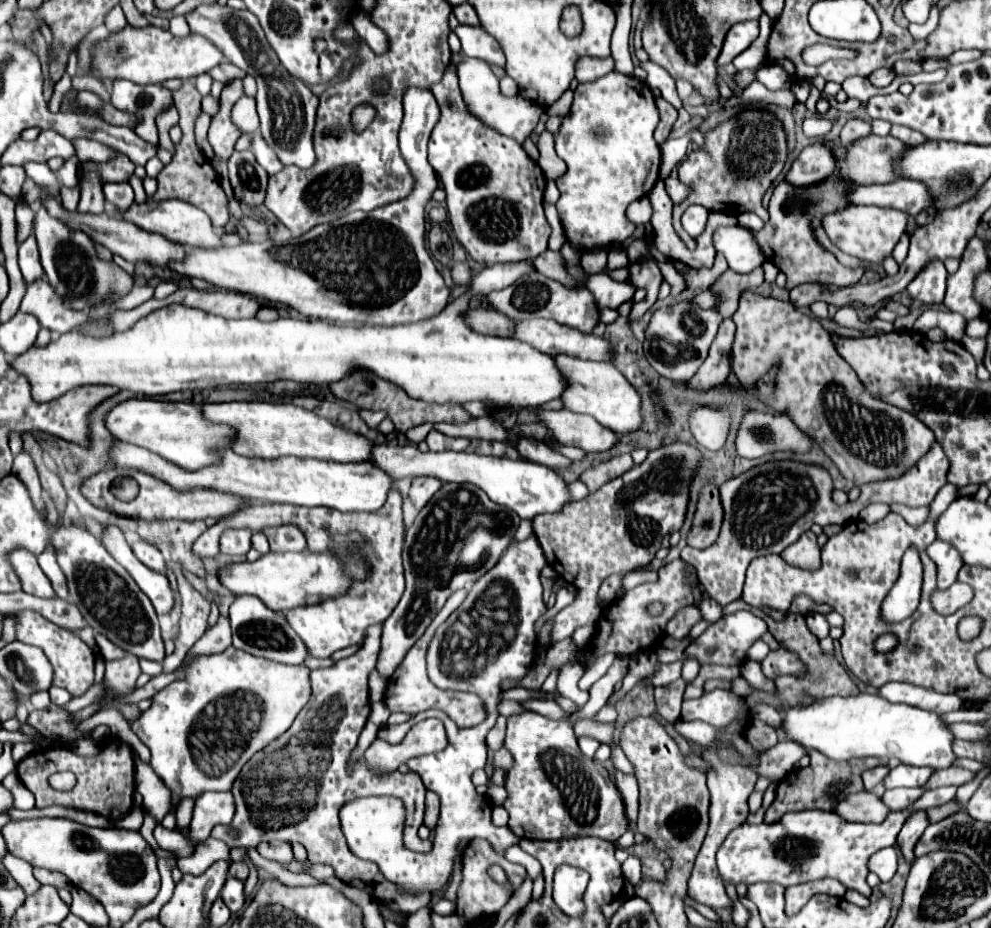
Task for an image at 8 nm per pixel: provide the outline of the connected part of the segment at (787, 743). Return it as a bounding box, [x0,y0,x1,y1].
[758,739,806,781]

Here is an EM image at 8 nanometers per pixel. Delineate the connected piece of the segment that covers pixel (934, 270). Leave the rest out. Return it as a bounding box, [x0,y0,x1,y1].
[908,261,946,305]

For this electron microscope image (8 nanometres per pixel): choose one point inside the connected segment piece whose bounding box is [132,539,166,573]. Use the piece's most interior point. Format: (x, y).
(149, 555)

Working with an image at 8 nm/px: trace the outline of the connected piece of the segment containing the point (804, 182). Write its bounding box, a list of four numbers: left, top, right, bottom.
[786,143,834,187]

